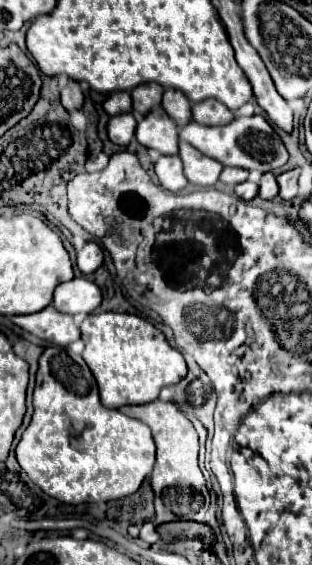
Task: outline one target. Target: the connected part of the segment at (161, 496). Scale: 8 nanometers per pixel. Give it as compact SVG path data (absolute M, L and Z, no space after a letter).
M160 399L146 405L126 405L120 411L146 423L152 429L156 441L156 465L152 471L152 489L156 495L154 525L188 519L206 523L218 531L220 523L216 519L216 513L210 509L210 493L206 489L206 479L198 467L198 433L188 417L174 403L164 403Z

